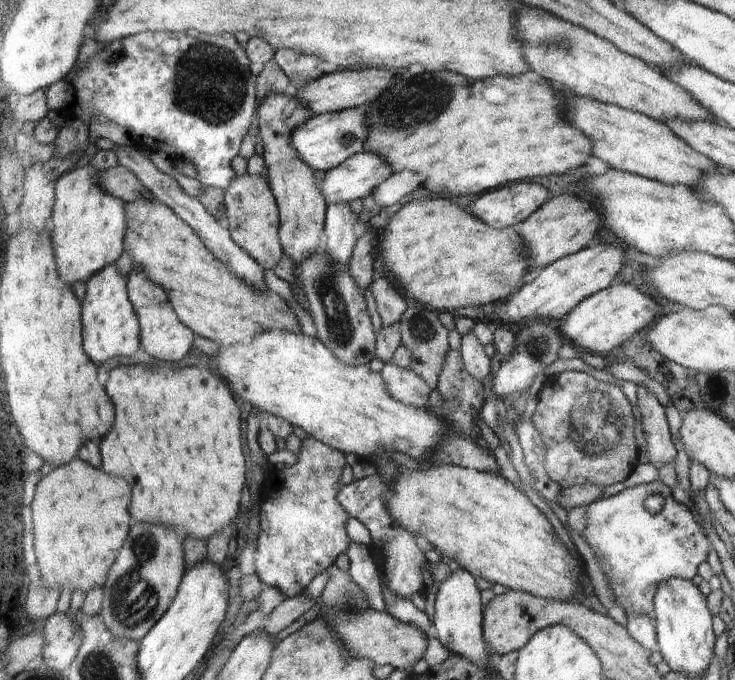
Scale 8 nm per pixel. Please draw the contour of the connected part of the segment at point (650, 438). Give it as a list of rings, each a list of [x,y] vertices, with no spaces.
[[[637,386],[637,399],[647,442],[645,451],[649,458],[648,463],[659,469],[663,464],[674,462],[677,453],[670,437],[664,406],[656,395],[644,386]]]

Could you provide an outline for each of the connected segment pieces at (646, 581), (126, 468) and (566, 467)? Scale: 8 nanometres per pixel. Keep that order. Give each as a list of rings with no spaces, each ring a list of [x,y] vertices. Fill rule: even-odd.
[[[660,479],[649,483],[641,483],[635,487],[626,488],[615,495],[598,499],[587,506],[587,526],[581,534],[598,558],[600,568],[610,582],[613,590],[613,605],[618,605],[628,613],[652,614],[654,607],[655,588],[660,587],[663,580],[672,577],[692,580],[697,574],[698,564],[708,558],[710,542],[700,532],[700,526],[692,518],[690,510],[678,504],[672,498],[670,487]],[[660,495],[663,498],[662,510],[651,513],[646,510],[646,496]]]
[[[166,363],[118,366],[110,376],[112,378],[108,382],[108,392],[114,398],[118,420],[116,430],[108,436],[102,448],[104,468],[136,484],[132,514],[142,522],[174,524],[178,528],[186,528],[188,534],[196,534],[202,538],[208,538],[212,536],[212,532],[232,525],[234,516],[238,514],[238,500],[246,482],[246,458],[242,450],[240,410],[226,382],[214,376],[209,368],[172,368],[172,372],[168,372]]]
[[[564,371],[548,376],[537,393],[538,403],[533,413],[537,426],[548,448],[546,471],[564,489],[576,485],[608,486],[626,480],[638,464],[639,448],[634,437],[637,423],[632,405],[618,385],[597,380],[585,372]]]

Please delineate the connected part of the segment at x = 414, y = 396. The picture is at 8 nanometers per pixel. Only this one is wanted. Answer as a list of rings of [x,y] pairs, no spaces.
[[[388,361],[379,373],[385,380],[387,391],[396,400],[416,408],[428,407],[432,390],[412,369],[400,368]]]

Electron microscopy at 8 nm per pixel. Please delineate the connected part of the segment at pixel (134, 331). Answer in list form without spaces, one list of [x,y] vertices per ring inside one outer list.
[[[114,263],[102,272],[97,272],[88,284],[88,298],[84,302],[84,334],[88,354],[98,364],[118,356],[134,356],[142,348],[143,337],[139,312],[129,292],[129,275],[124,276]]]

